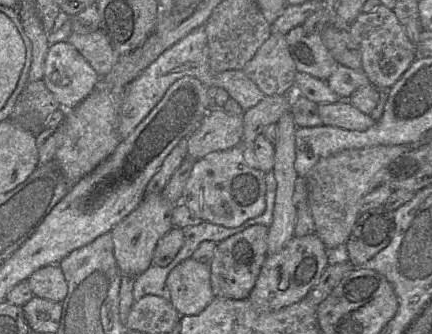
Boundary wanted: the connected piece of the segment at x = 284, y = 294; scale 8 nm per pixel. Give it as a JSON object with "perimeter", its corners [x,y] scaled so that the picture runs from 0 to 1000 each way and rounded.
{"perimeter":[[[731,701],[681,707],[648,754],[616,766],[574,898],[606,934],[641,931],[692,904],[736,844],[757,796],[757,740]]]}

